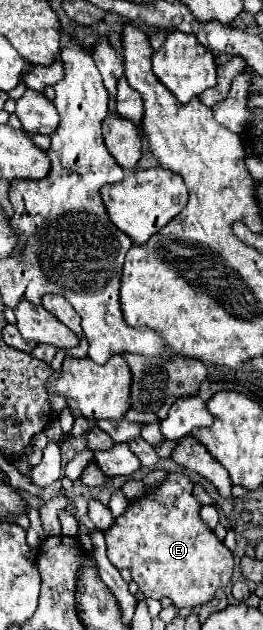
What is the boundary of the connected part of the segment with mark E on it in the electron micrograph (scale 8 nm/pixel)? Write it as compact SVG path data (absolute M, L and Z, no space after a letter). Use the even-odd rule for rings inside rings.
M168 474L162 486L134 500L104 532L112 564L118 570L128 568L144 596L156 600L168 596L176 608L194 608L208 602L218 588L230 582L234 568L232 552L200 520L200 504L192 498L192 488L188 476Z

